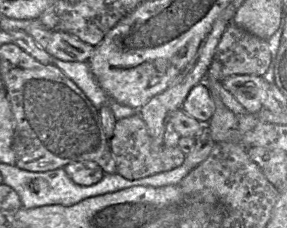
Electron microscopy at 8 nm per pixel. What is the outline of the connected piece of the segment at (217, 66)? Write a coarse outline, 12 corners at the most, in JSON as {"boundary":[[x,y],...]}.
{"boundary":[[230,22],[206,78],[264,76],[271,54],[263,40]]}

